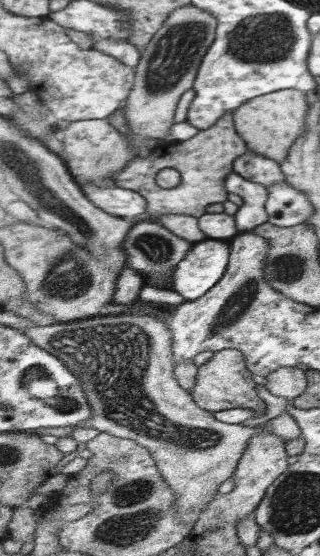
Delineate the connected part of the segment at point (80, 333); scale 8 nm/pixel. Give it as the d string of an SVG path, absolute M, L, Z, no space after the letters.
M160 305L156 313L143 315L122 314L106 317L93 317L82 321L33 326L32 328L16 328L30 336L40 348L54 353L65 361L68 368L78 375L85 388L86 396L93 408L93 417L82 426L96 428L108 435L127 438L145 445L157 461L162 476L173 487L177 497L177 516L181 520L197 524L201 516L219 493L222 483L233 477L248 450L250 439L264 429L271 430L286 442L302 437L301 425L288 412L267 420L258 426L242 426L222 422L219 415L198 406L193 393L178 382L175 372L173 344L175 341L170 328L170 317L173 308Z

